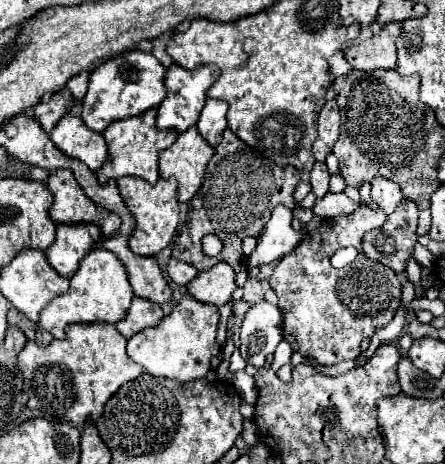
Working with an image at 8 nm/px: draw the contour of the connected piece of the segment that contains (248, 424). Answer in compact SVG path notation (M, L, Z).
M244 420L241 436L247 445L252 446L258 441L258 428L253 420Z

